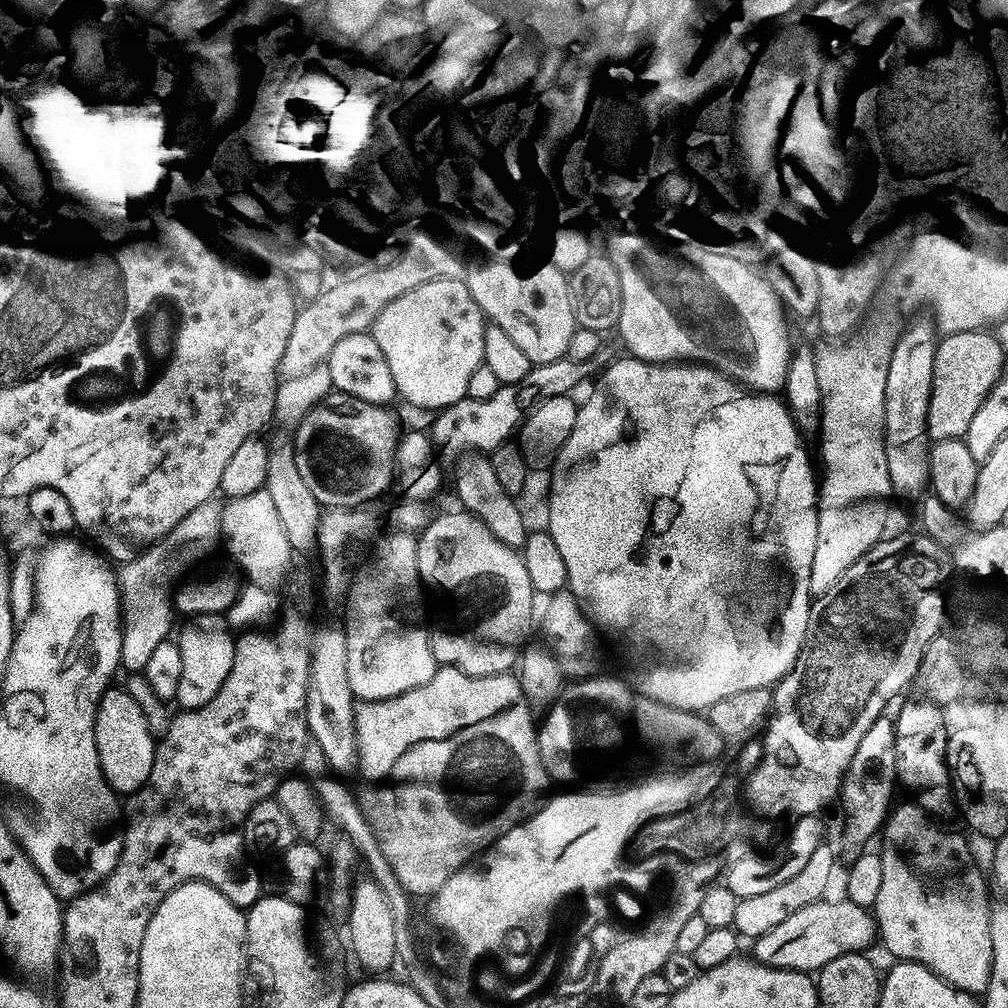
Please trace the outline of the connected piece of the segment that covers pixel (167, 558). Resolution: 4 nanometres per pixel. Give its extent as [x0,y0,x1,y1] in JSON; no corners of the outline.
[118,498,224,674]

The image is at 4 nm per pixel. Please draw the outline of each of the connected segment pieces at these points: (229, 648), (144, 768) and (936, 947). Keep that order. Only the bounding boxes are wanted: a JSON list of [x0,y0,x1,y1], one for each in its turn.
[[175,615,237,710],[96,687,158,794],[874,802,991,994]]

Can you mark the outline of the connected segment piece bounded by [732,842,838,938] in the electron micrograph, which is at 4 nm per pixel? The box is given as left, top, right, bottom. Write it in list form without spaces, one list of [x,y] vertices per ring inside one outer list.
[[[822,842],[814,850],[814,854],[810,854],[810,862],[806,862],[806,866],[802,866],[802,870],[794,874],[794,878],[782,882],[782,886],[774,886],[774,890],[766,890],[766,894],[754,894],[737,899],[732,927],[741,937],[749,938],[766,934],[766,930],[774,930],[774,926],[778,926],[778,922],[784,921],[785,918],[790,918],[794,910],[802,910],[802,906],[810,906],[825,899],[827,892],[824,891],[832,884],[832,871],[836,866],[838,867],[837,855],[832,852],[829,844]]]

